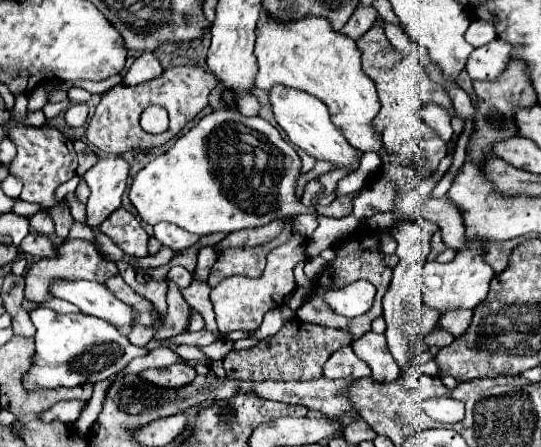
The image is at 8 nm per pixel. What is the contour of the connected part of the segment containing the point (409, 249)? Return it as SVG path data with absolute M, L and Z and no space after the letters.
M424 218L418 220L410 220L400 224L398 228L392 230L392 236L398 244L396 248L396 256L400 258L400 264L396 266L394 274L392 274L392 284L390 290L384 296L384 320L386 320L386 338L388 338L388 348L390 354L394 356L396 364L400 368L408 368L410 366L410 354L408 354L408 344L410 338L408 336L418 336L418 330L430 330L434 320L438 318L438 312L430 306L424 306L422 300L422 292L416 284L418 274L422 270L422 266L426 264L426 256L430 254L430 238L434 234L434 230L438 230L438 226L434 222L428 222Z

